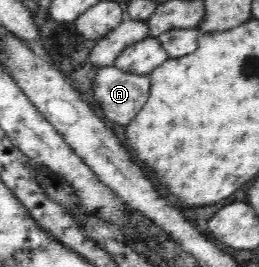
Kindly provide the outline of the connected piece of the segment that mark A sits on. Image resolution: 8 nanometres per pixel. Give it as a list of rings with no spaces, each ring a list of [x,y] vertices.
[[[114,64],[97,70],[92,93],[107,124],[127,126],[147,102],[150,75],[122,72]]]

